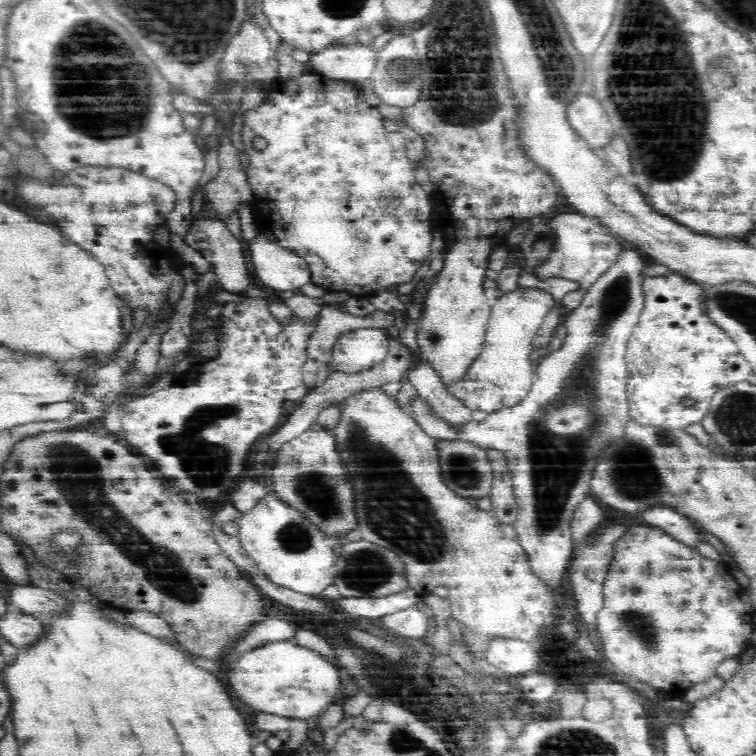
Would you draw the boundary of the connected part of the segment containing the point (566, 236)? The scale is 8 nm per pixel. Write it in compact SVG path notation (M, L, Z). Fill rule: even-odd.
M570 210L560 216L552 216L552 229L556 231L556 244L554 252L548 256L545 266L535 271L538 280L548 280L550 277L564 277L580 284L576 290L570 290L564 294L561 300L562 306L575 309L582 300L586 289L594 282L594 279L610 266L611 260L619 251L619 244L609 228L603 225L599 218L590 215L582 216L576 210Z

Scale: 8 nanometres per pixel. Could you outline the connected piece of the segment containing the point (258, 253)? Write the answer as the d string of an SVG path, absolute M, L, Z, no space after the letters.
M258 235L248 241L258 280L276 291L296 289L310 280L308 263L290 250Z

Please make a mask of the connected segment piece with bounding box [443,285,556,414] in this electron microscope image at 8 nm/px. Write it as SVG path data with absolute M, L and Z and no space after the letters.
M534 286L512 287L491 305L482 352L458 379L443 383L443 392L472 412L493 413L517 405L531 388L534 373L529 354L532 338L548 312L556 308L554 294Z

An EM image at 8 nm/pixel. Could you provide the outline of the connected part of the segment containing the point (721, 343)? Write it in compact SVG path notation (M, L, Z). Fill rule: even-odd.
M671 275L646 277L643 289L644 310L625 350L629 416L642 423L652 423L660 427L684 428L694 422L700 422L710 412L714 394L737 382L748 380L755 374L754 368L745 356L740 354L732 339L703 314L699 304L700 285L688 284L683 278ZM680 400L688 400L690 404L684 406Z

